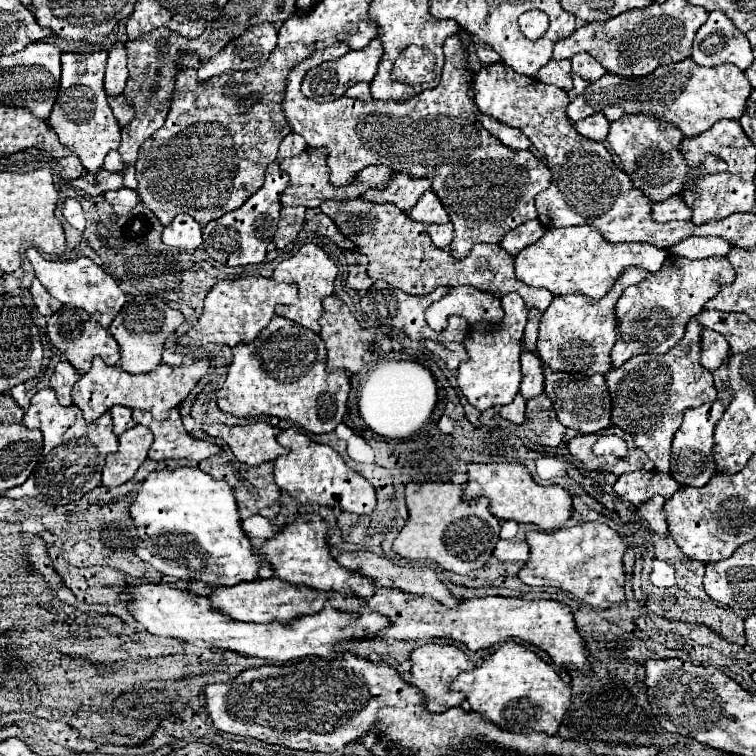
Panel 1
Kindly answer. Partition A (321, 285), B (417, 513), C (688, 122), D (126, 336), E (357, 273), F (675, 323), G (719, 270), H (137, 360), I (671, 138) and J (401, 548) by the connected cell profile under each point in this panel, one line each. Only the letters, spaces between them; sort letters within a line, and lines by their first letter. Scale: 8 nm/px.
A
B J
C
D H
E
F G
I

